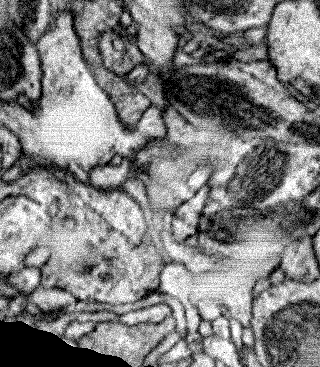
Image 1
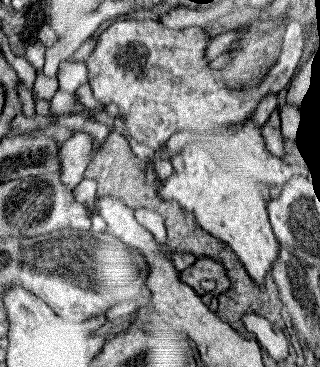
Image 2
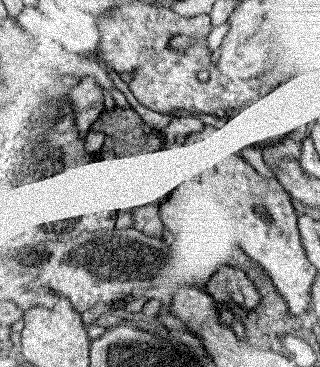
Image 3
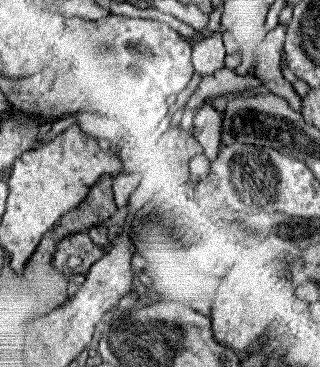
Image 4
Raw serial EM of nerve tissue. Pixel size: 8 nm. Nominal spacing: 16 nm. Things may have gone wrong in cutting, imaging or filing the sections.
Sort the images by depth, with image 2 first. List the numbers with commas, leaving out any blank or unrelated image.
2, 4, 1, 3

